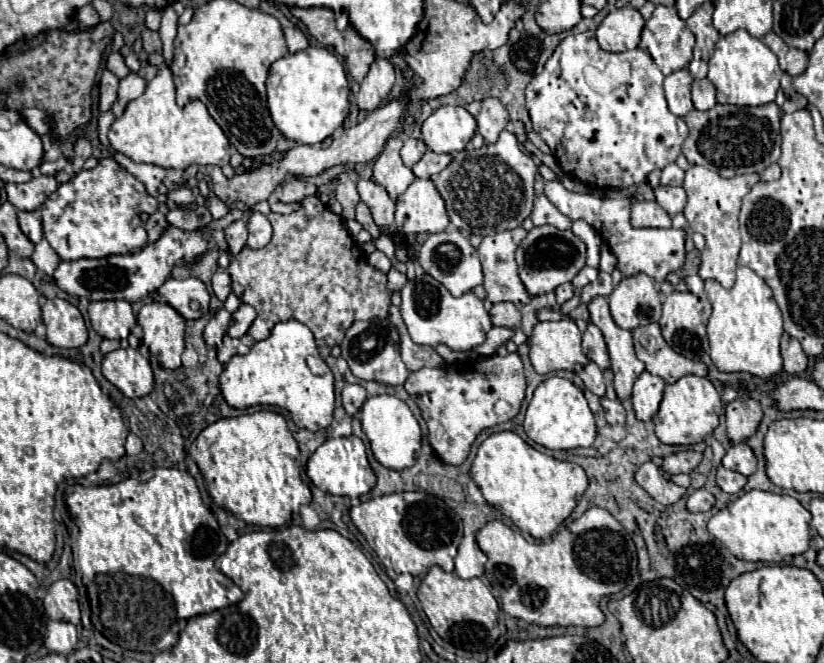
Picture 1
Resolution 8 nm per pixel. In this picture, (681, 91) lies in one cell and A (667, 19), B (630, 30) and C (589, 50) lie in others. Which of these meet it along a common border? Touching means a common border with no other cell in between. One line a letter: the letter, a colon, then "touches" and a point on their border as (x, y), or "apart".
A: touches (675, 70)
B: apart
C: touches (667, 102)

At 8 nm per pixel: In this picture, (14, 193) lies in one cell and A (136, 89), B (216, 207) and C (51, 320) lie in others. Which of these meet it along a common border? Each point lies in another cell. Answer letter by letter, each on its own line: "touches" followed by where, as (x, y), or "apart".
A: apart
B: apart
C: apart

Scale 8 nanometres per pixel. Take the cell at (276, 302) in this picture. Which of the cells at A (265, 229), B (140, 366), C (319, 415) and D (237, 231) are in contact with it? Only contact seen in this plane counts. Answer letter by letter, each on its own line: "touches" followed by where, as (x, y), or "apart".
A: touches (268, 241)
B: apart
C: touches (298, 322)
D: touches (238, 252)

